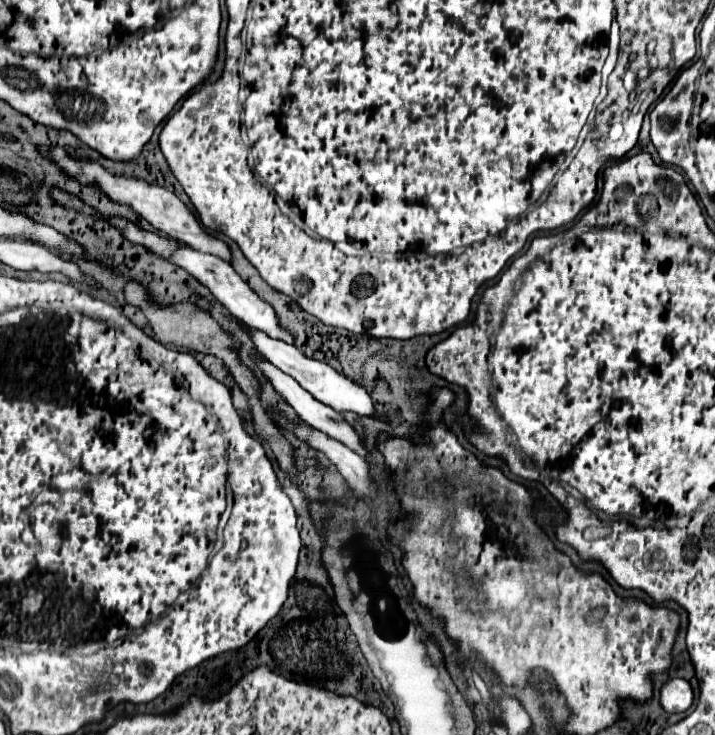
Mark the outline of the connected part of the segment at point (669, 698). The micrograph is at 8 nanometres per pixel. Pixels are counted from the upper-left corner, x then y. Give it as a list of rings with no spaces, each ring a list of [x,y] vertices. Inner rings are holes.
[[[671,678],[661,686],[659,704],[665,712],[685,712],[693,702],[693,692],[687,680]]]

